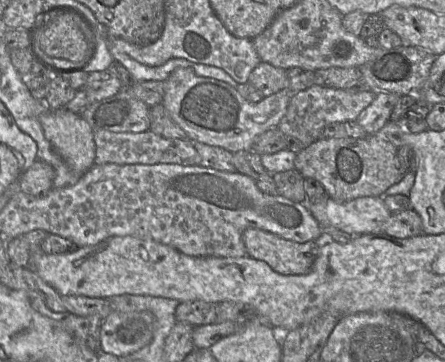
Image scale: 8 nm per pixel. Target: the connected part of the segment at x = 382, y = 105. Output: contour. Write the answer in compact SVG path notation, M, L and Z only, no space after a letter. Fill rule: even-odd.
M380 92L372 103L358 115L356 122L368 135L376 134L389 121L391 112L400 96L391 92Z

